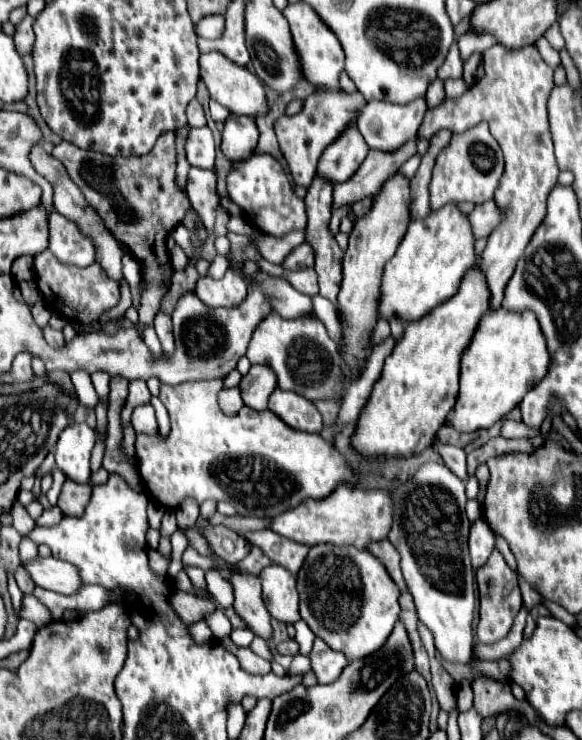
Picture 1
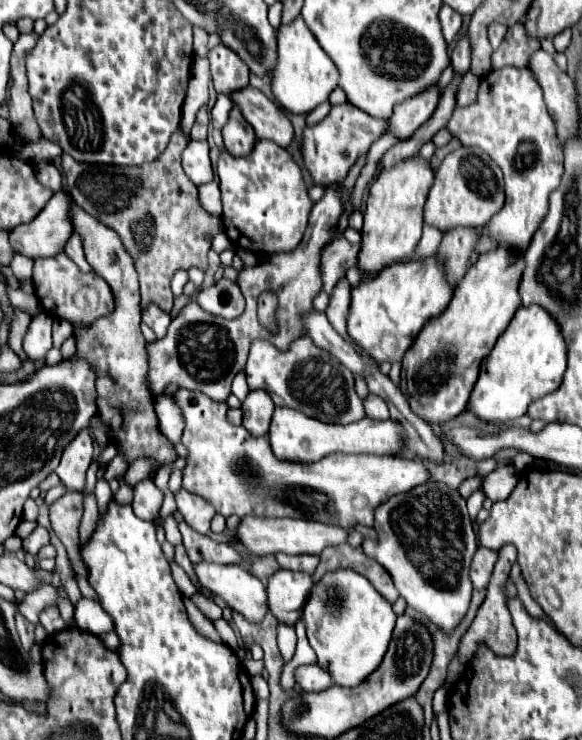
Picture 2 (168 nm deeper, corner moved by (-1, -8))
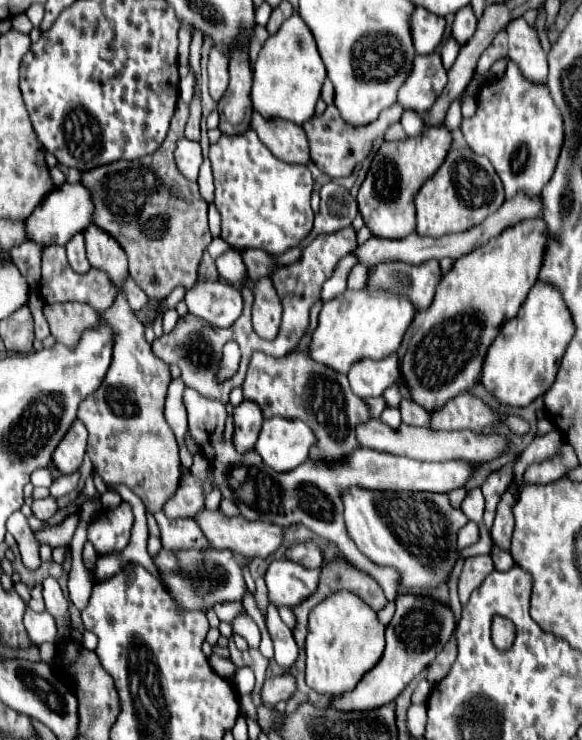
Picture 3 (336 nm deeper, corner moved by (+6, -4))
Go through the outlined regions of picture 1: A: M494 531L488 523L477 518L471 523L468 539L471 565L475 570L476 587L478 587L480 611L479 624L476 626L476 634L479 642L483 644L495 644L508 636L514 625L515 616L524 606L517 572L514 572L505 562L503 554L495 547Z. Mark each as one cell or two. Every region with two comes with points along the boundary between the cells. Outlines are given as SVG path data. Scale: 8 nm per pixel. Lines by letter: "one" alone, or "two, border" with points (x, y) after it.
A: two, border (495, 547), (486, 560), (475, 570)

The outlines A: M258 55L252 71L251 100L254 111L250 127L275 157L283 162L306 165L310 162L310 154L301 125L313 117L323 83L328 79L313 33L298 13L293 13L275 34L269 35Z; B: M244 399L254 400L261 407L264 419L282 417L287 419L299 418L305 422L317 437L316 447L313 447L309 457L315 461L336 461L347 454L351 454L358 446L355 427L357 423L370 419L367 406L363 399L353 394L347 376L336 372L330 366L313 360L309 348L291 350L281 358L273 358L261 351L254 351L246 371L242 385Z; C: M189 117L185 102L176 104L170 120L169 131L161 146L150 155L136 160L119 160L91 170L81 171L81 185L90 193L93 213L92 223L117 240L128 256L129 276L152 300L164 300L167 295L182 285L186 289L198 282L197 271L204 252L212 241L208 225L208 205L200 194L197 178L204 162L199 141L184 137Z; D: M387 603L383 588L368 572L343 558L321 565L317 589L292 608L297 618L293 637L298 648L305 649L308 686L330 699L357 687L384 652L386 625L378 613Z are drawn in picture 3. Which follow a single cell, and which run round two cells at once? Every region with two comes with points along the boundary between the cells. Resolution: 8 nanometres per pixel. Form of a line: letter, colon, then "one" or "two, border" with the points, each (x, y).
A: two, border (254, 111), (256, 110), (266, 117), (280, 117), (300, 125)
B: one
C: two, border (183, 137), (176, 142), (173, 158), (176, 167), (188, 179), (195, 181)
D: two, border (378, 612), (354, 591), (346, 588), (334, 589), (308, 613), (305, 623), (304, 647)

